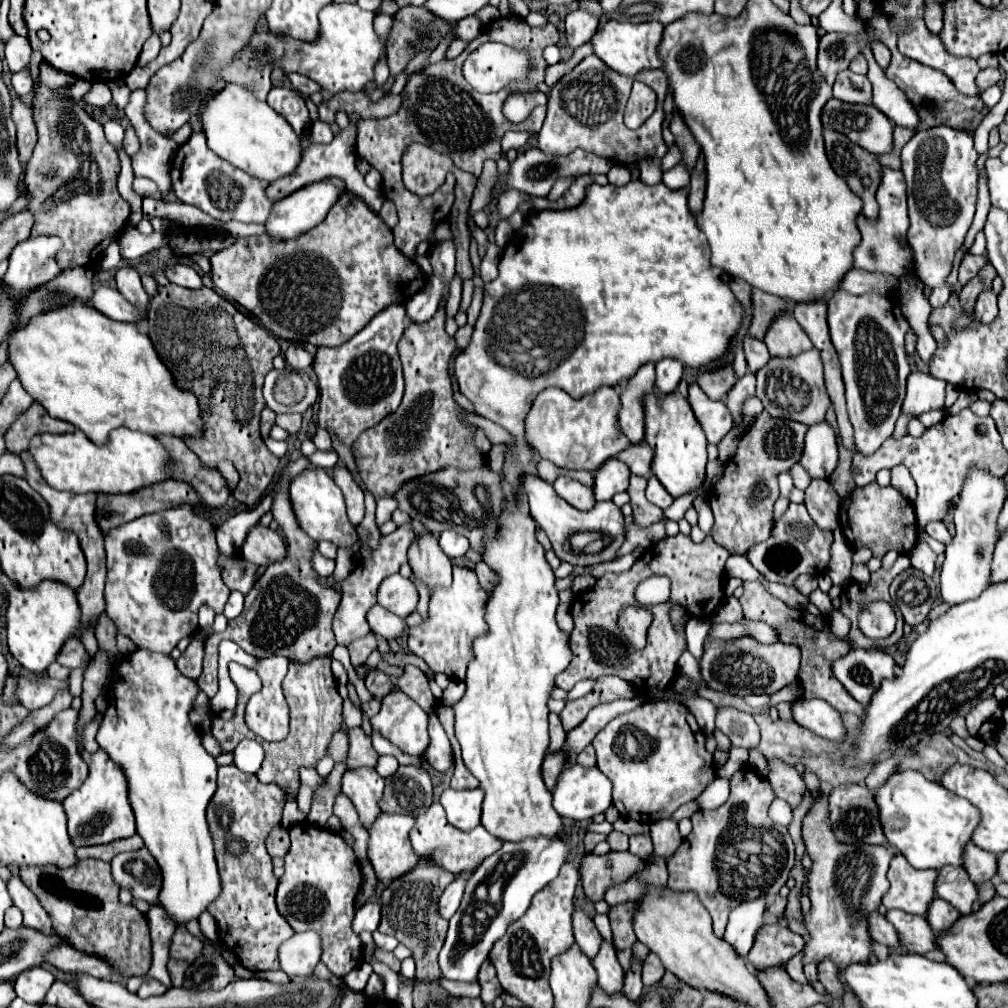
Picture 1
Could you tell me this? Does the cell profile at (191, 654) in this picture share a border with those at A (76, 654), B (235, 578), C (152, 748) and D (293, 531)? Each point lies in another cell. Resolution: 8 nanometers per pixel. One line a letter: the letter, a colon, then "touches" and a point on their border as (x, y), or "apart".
A: apart
B: apart
C: touches (181, 672)
D: touches (204, 650)

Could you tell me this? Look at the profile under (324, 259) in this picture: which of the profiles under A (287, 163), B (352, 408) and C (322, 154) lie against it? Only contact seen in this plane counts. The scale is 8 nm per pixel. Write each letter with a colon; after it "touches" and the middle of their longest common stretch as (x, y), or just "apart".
A: apart
B: touches (362, 328)
C: touches (362, 199)

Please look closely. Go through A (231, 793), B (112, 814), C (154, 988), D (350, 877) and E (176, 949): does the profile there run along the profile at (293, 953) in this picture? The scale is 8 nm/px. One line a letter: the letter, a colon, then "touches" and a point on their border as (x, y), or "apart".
A: touches (279, 947)
B: apart
C: apart
D: touches (319, 938)
E: apart

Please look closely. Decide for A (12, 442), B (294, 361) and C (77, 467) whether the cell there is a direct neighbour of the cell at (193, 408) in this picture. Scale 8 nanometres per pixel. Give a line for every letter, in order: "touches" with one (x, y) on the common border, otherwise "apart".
A: touches (55, 417)
B: apart
C: touches (110, 434)

